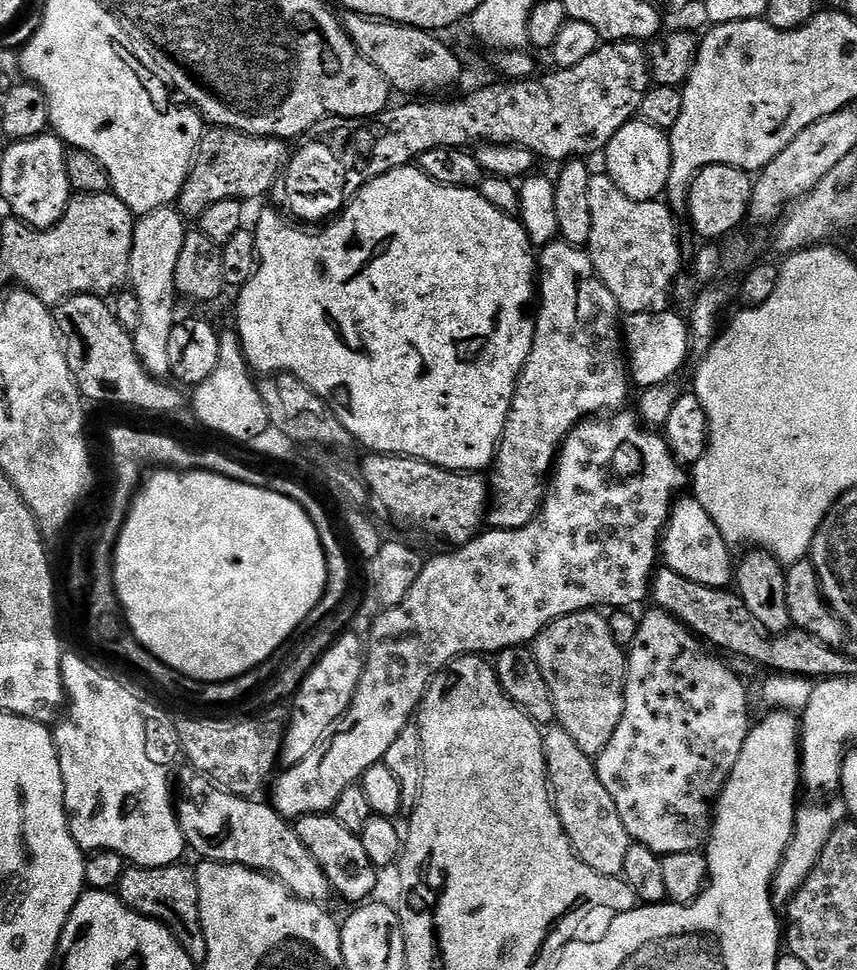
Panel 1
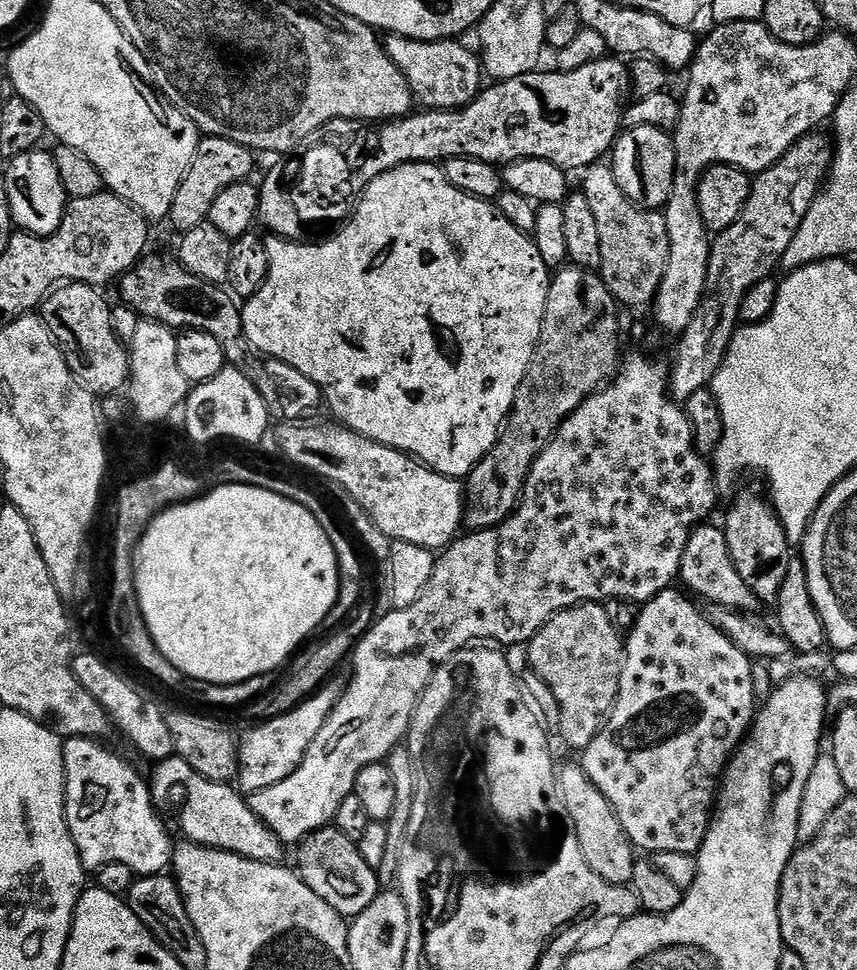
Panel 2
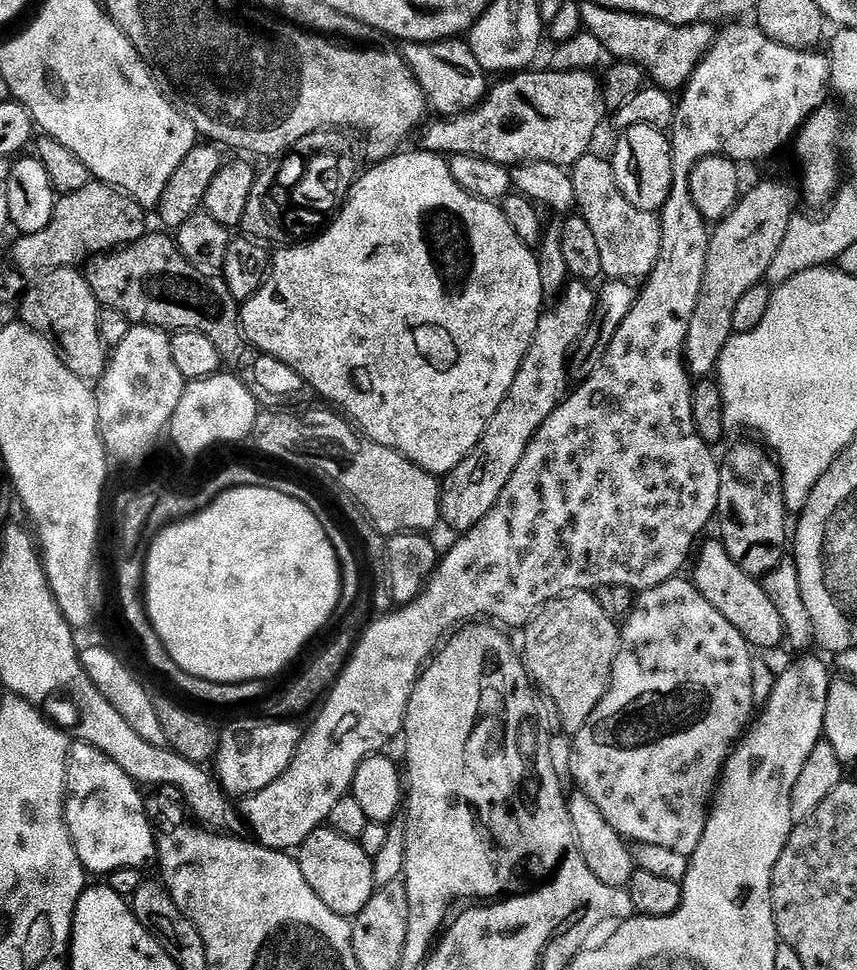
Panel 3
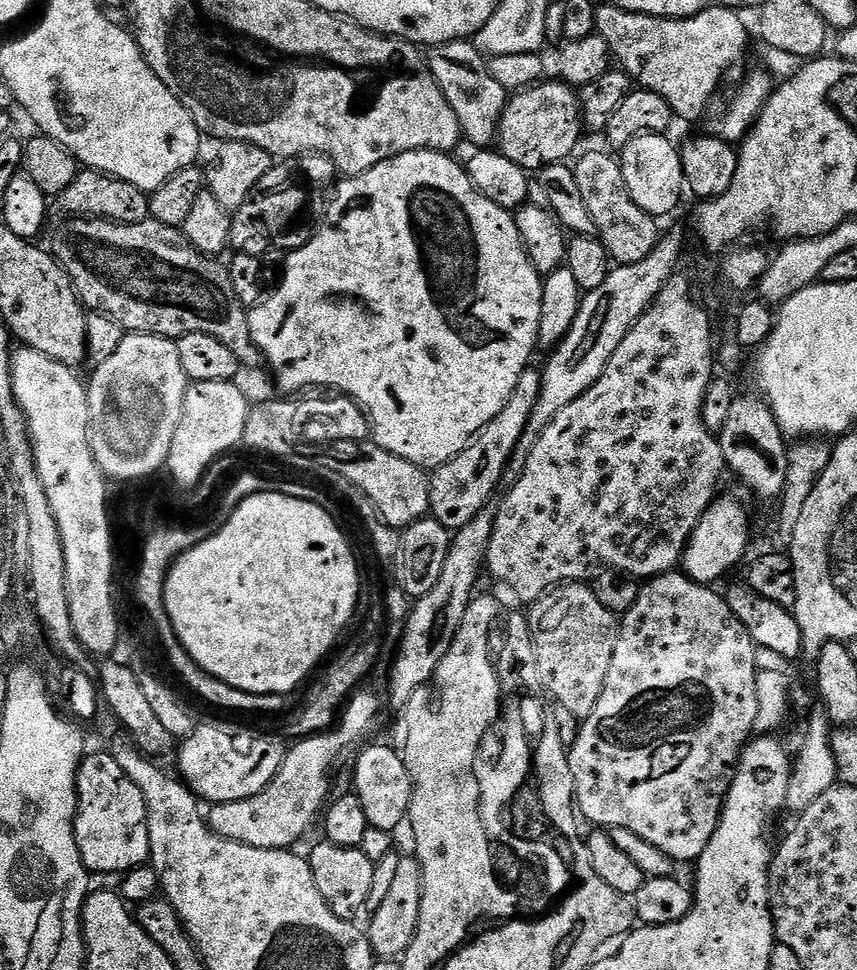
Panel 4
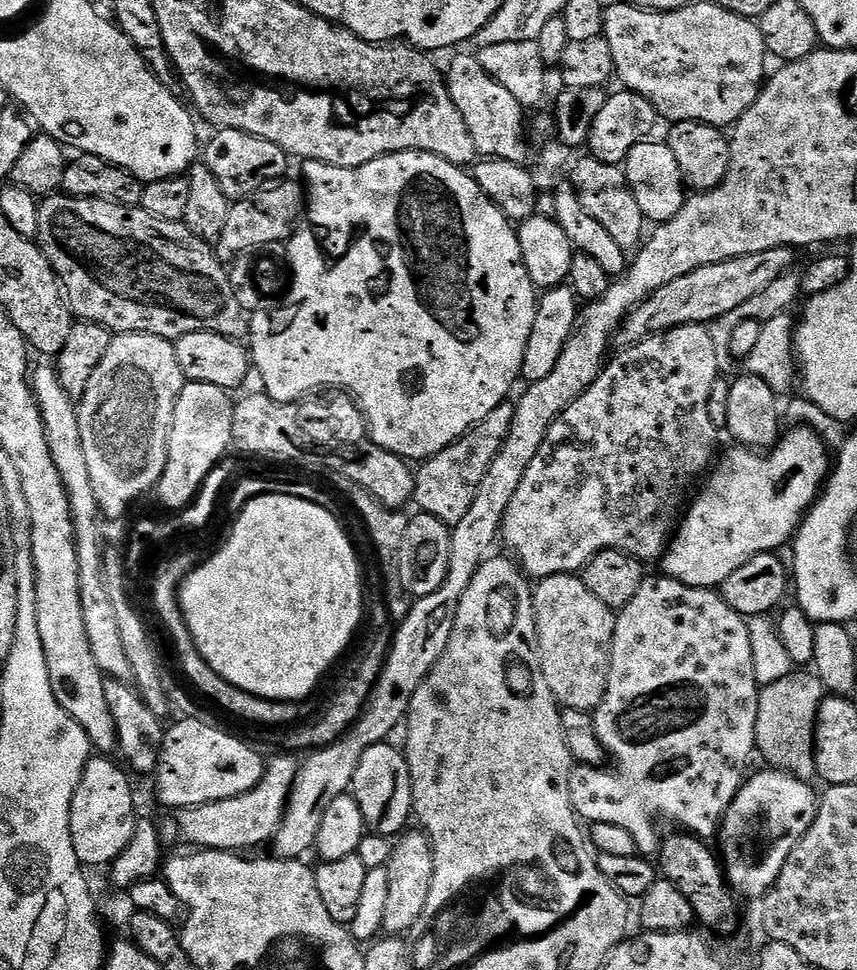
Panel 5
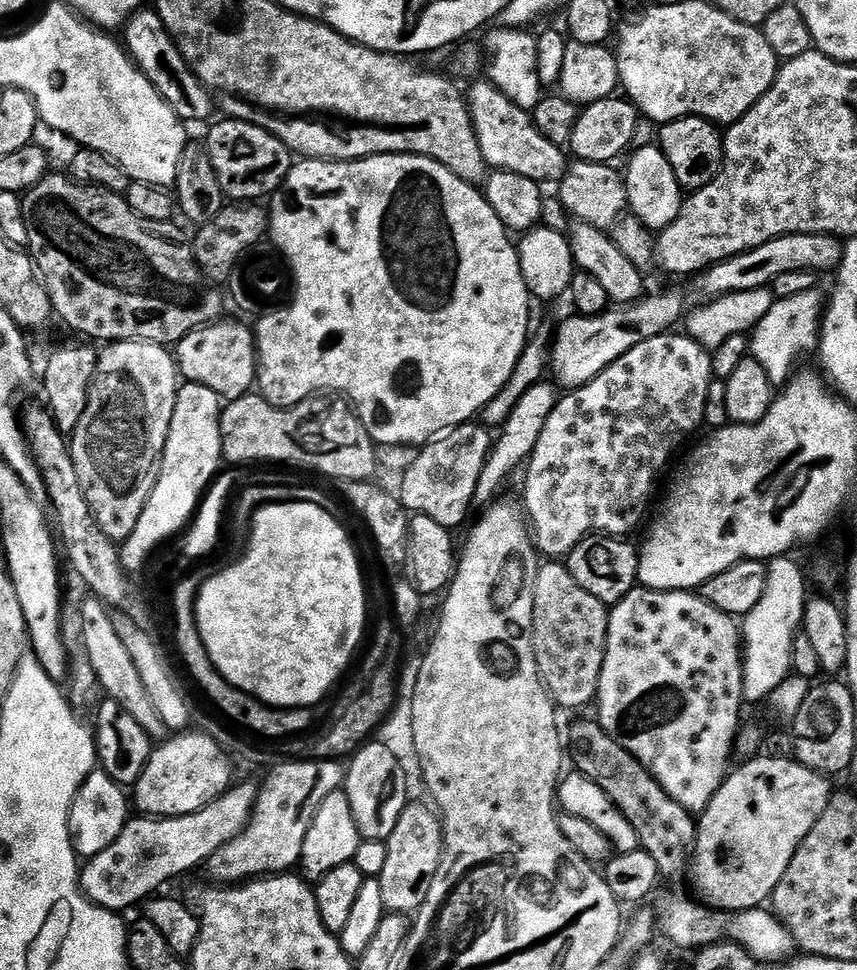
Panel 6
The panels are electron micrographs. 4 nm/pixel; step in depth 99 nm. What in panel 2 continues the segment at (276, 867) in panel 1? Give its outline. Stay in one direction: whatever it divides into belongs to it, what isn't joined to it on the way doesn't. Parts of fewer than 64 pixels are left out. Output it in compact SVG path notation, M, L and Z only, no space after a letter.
M175 754L159 761L155 768L156 773L150 776L153 793L168 792L175 784L184 787L184 800L188 805L180 812L183 839L262 862L279 861L280 855L286 852L286 846L268 829L266 822L254 814L247 799L231 783L219 784L202 778L181 756Z

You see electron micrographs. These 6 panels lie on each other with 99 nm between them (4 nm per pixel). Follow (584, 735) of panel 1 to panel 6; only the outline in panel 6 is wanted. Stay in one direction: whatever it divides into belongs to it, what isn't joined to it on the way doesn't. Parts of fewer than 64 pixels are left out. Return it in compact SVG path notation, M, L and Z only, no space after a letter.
M548 562L534 582L534 626L538 670L561 709L584 708L596 700L608 641L609 605L586 594L560 562Z

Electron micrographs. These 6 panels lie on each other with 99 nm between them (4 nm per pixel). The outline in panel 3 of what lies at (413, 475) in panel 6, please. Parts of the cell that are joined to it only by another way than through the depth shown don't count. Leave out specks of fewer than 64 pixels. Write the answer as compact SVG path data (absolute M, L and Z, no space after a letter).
M573 279L560 294L558 304L541 315L538 330L514 378L514 386L510 386L508 397L502 406L498 406L494 418L490 418L478 446L474 446L474 450L454 471L443 477L440 518L456 534L468 532L475 524L482 522L486 514L490 514L502 490L506 490L506 482L510 482L514 470L518 470L518 462L522 462L526 446L530 446L542 422L546 422L546 418L550 418L550 414L554 414L554 410L569 395L570 357L576 345L584 339L584 331L592 325L596 309L597 293L591 290L587 283Z

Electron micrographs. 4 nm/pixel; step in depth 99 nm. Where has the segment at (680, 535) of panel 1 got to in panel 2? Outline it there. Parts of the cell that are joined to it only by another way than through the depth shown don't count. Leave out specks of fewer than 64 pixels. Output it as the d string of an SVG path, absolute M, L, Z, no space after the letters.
M705 522L698 528L693 528L690 538L686 542L686 550L682 554L680 563L679 583L693 597L701 601L708 600L709 605L717 604L735 612L755 613L761 607L760 599L742 582L742 574L734 570L734 558L730 558L730 546L726 546L726 534L723 527Z

